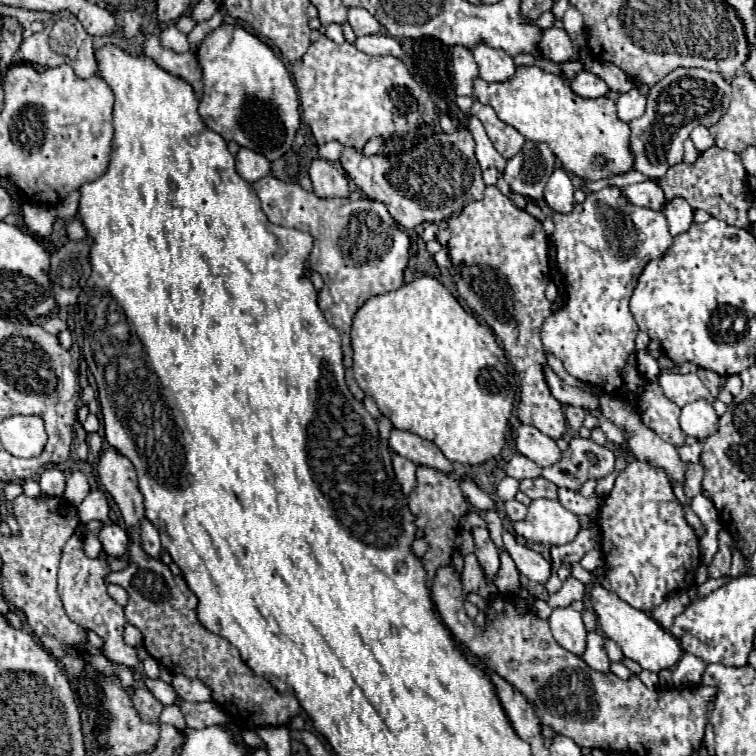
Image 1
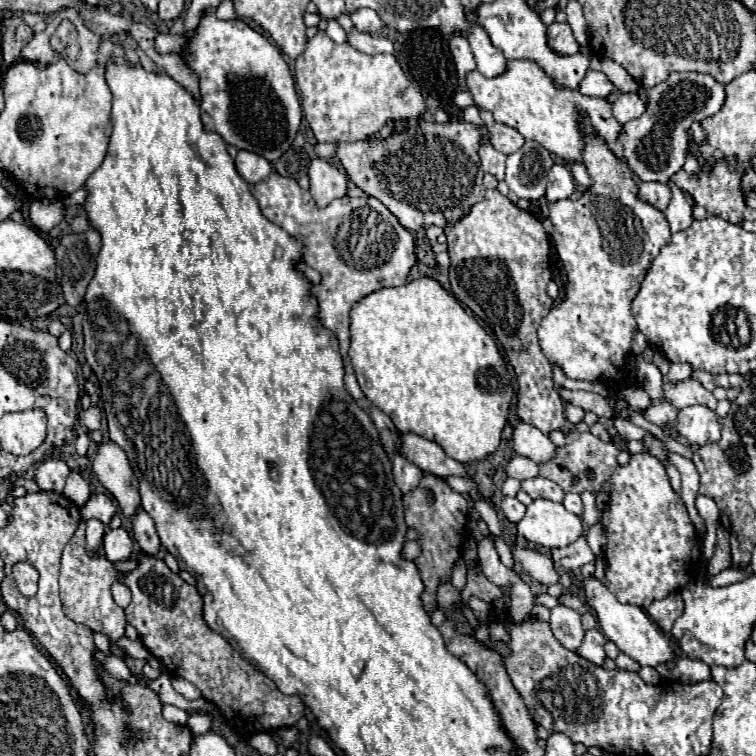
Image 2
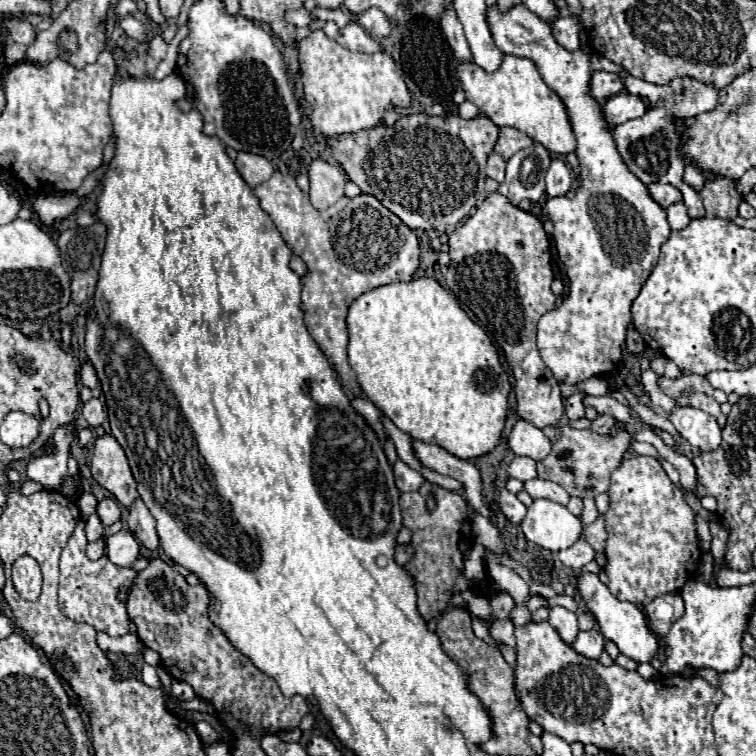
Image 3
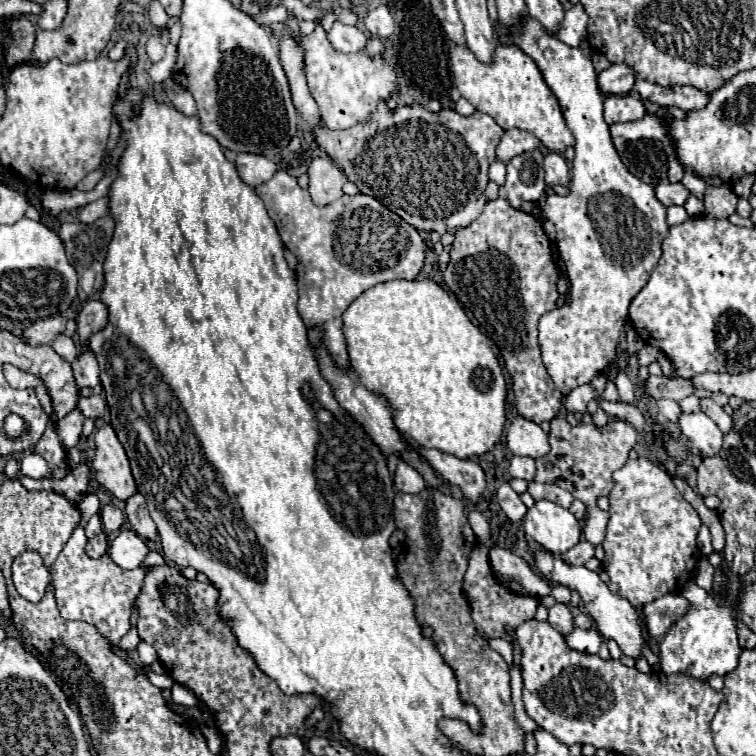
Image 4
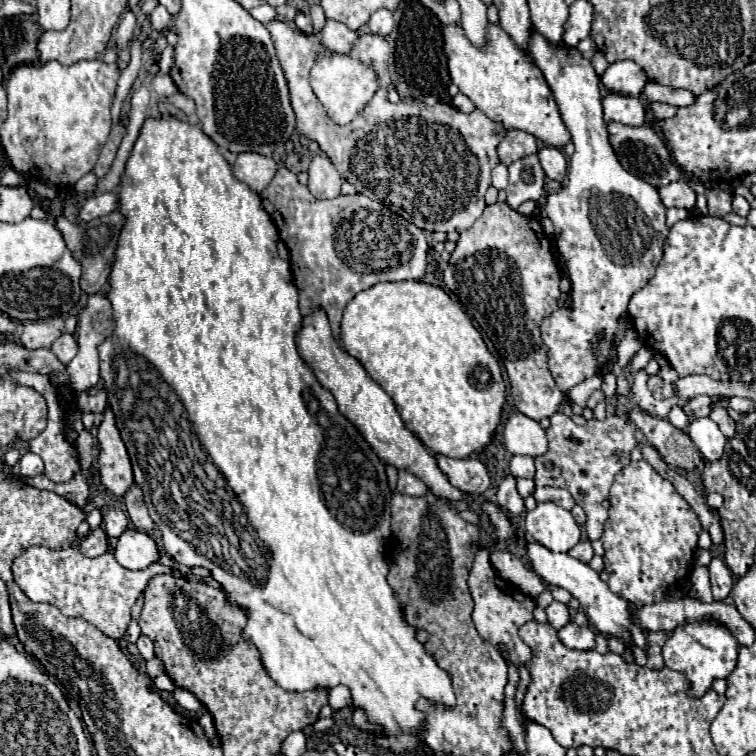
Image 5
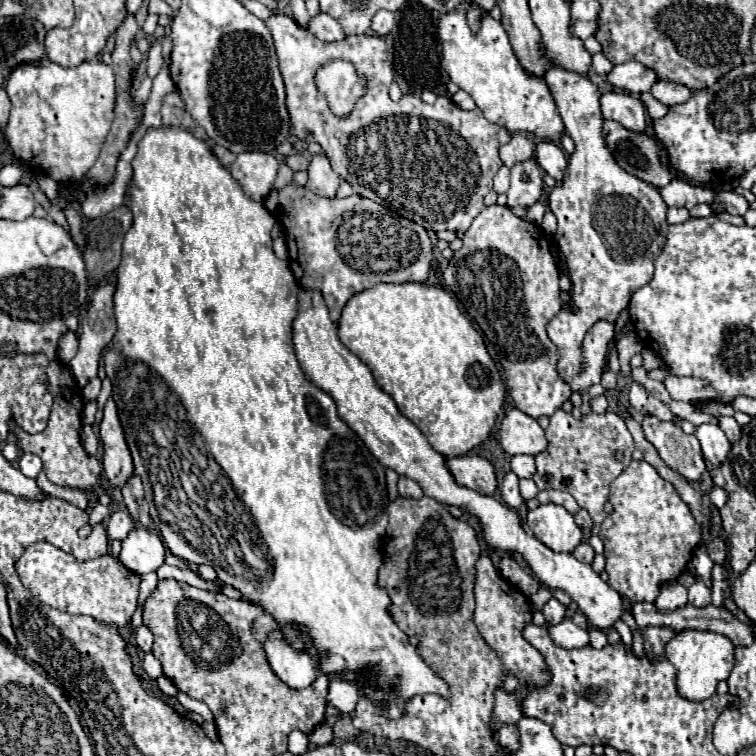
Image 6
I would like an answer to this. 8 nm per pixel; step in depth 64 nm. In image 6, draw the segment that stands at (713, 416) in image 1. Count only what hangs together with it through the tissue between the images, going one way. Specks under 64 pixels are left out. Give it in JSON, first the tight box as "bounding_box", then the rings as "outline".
{"bounding_box":[696,424,732,466],"outline":[[[702,424],[702,426],[696,428],[696,438],[702,446],[706,460],[712,466],[722,466],[730,448],[732,448],[732,444],[728,442],[722,428],[716,426],[716,424]]]}

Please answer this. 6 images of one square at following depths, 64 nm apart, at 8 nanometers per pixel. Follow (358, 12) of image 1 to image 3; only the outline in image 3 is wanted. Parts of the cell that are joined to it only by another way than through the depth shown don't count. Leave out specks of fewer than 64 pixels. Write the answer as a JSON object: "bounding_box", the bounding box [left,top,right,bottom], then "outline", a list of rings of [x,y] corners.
{"bounding_box":[358,8,392,36],"outline":[[[368,8],[360,18],[358,24],[372,36],[390,36],[392,32],[392,22],[386,18],[386,14],[380,8]]]}

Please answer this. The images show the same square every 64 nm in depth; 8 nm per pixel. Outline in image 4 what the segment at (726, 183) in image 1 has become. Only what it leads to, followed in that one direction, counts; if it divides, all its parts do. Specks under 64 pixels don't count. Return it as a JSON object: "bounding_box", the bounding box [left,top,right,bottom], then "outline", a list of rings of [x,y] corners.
{"bounding_box":[704,186,738,218],"outline":[[[708,186],[704,194],[704,206],[706,216],[710,218],[728,218],[736,212],[736,200],[738,196],[726,186]]]}

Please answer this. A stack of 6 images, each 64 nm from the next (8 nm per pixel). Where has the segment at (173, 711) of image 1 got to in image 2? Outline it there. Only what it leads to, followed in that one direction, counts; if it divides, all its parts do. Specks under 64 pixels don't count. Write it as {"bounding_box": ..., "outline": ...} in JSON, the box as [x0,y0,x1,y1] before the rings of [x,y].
{"bounding_box":[164,704,188,724],"outline":[[[168,704],[164,706],[164,716],[176,724],[186,724],[186,720],[188,720],[188,712],[184,712],[176,706],[168,706]]]}

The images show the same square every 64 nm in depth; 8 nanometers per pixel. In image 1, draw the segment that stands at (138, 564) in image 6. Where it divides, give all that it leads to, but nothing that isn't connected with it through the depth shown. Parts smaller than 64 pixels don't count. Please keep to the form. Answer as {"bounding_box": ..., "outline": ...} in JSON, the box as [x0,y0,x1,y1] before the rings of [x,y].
{"bounding_box":[100,524,128,558],"outline":[[[106,524],[102,530],[100,530],[100,542],[104,546],[104,552],[108,556],[114,556],[114,558],[120,558],[128,552],[128,534],[126,530],[122,530],[120,526],[116,524]]]}

